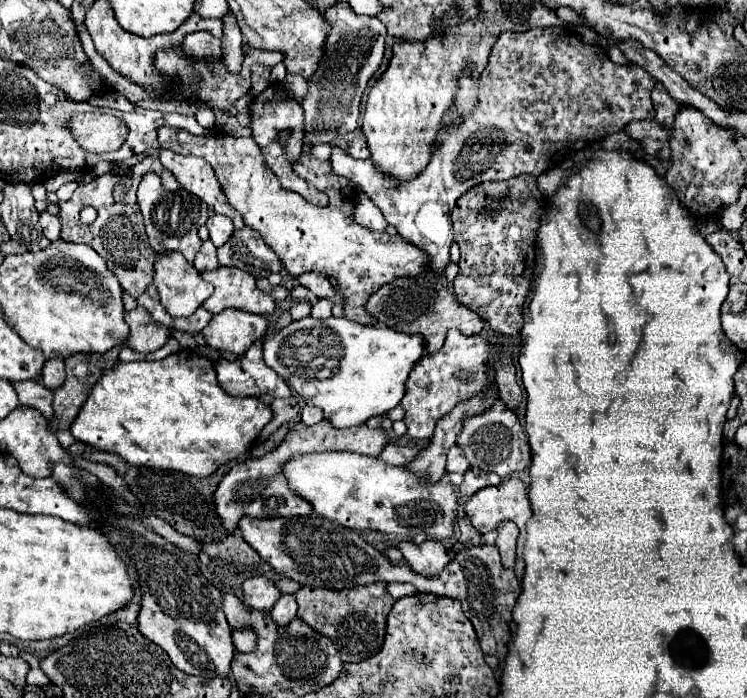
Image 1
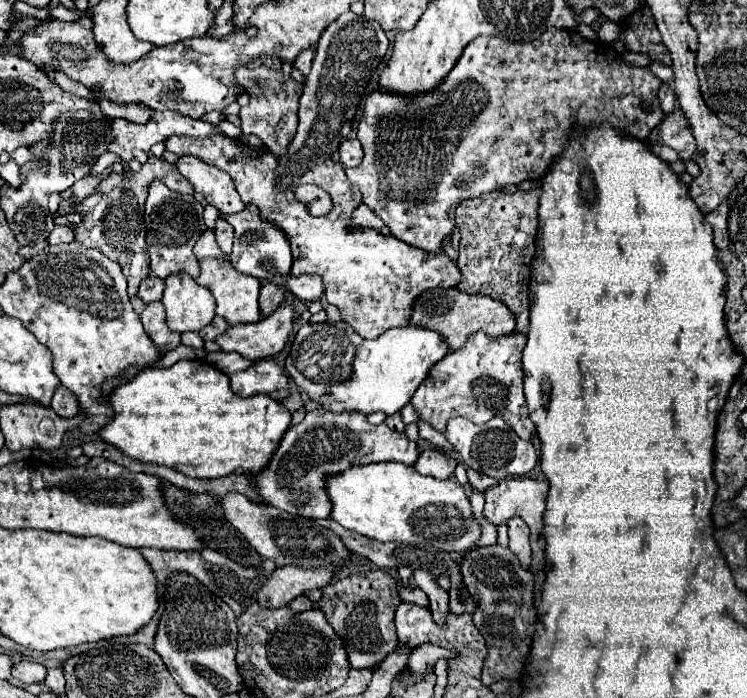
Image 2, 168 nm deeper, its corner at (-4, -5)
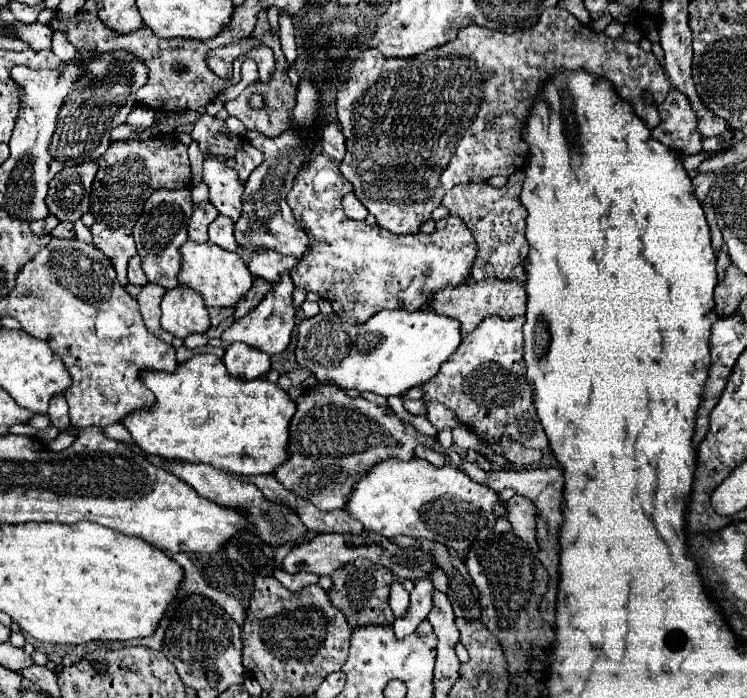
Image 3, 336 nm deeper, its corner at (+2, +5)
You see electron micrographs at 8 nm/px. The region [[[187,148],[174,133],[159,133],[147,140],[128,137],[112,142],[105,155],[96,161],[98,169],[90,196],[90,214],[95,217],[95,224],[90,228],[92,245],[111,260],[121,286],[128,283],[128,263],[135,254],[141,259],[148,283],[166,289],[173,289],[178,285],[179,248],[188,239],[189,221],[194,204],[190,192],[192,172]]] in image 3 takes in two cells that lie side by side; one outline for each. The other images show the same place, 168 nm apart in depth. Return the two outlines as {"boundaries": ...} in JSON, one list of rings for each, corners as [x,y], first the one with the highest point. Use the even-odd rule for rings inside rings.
{"boundaries":[[[[159,133],[147,140],[128,137],[112,142],[105,155],[96,161],[98,169],[90,196],[90,214],[95,217],[95,224],[90,228],[92,245],[111,260],[121,286],[128,283],[129,259],[137,254],[133,226],[149,196],[160,189],[180,190],[192,186],[187,148],[174,133]]],[[[190,188],[156,190],[145,202],[143,212],[140,213],[135,226],[133,226],[132,234],[136,243],[136,252],[141,259],[143,273],[148,283],[166,289],[173,289],[178,285],[179,248],[188,239],[193,204]]]]}

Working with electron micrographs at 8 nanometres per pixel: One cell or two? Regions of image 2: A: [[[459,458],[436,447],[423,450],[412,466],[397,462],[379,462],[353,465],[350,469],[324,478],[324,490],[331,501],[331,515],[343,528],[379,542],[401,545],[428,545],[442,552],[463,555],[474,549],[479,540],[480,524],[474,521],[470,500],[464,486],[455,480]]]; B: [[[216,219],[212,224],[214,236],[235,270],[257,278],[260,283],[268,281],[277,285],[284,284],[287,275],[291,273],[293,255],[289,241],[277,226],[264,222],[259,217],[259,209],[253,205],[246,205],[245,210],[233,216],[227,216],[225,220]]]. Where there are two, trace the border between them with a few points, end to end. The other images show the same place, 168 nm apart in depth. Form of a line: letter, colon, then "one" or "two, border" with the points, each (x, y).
A: two, border (411, 467), (424, 475), (430, 475), (437, 479), (453, 478)
B: two, border (226, 219), (233, 229), (231, 251), (227, 256)

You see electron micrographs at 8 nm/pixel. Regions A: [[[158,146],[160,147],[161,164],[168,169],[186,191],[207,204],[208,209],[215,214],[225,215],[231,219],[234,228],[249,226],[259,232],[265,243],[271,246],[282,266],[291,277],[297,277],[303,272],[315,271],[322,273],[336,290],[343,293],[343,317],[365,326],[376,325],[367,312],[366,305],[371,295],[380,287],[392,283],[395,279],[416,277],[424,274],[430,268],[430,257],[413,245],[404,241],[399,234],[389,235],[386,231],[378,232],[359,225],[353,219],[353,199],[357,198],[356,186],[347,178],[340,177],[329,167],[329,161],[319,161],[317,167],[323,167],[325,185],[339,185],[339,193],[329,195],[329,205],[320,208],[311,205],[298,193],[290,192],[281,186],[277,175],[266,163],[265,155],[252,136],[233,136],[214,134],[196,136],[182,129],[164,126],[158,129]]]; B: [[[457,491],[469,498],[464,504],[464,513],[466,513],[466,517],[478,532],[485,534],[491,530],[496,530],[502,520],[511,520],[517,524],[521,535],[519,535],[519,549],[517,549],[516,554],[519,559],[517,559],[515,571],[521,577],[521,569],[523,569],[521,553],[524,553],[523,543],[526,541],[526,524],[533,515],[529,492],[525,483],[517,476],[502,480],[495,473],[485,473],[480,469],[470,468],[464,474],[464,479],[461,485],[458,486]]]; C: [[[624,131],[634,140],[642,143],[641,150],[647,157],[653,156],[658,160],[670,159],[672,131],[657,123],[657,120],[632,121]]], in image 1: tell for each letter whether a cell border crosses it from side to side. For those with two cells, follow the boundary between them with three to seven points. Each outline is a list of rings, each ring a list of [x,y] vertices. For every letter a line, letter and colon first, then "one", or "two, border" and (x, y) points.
A: two, border (161, 149), (201, 157), (212, 169), (227, 202), (242, 217), (245, 225)
B: two, border (502, 480), (498, 484), (480, 488), (469, 498)
C: one

